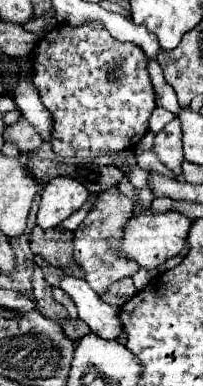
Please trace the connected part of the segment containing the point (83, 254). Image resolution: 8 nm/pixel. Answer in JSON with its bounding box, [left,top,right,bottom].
[75,187,139,295]

